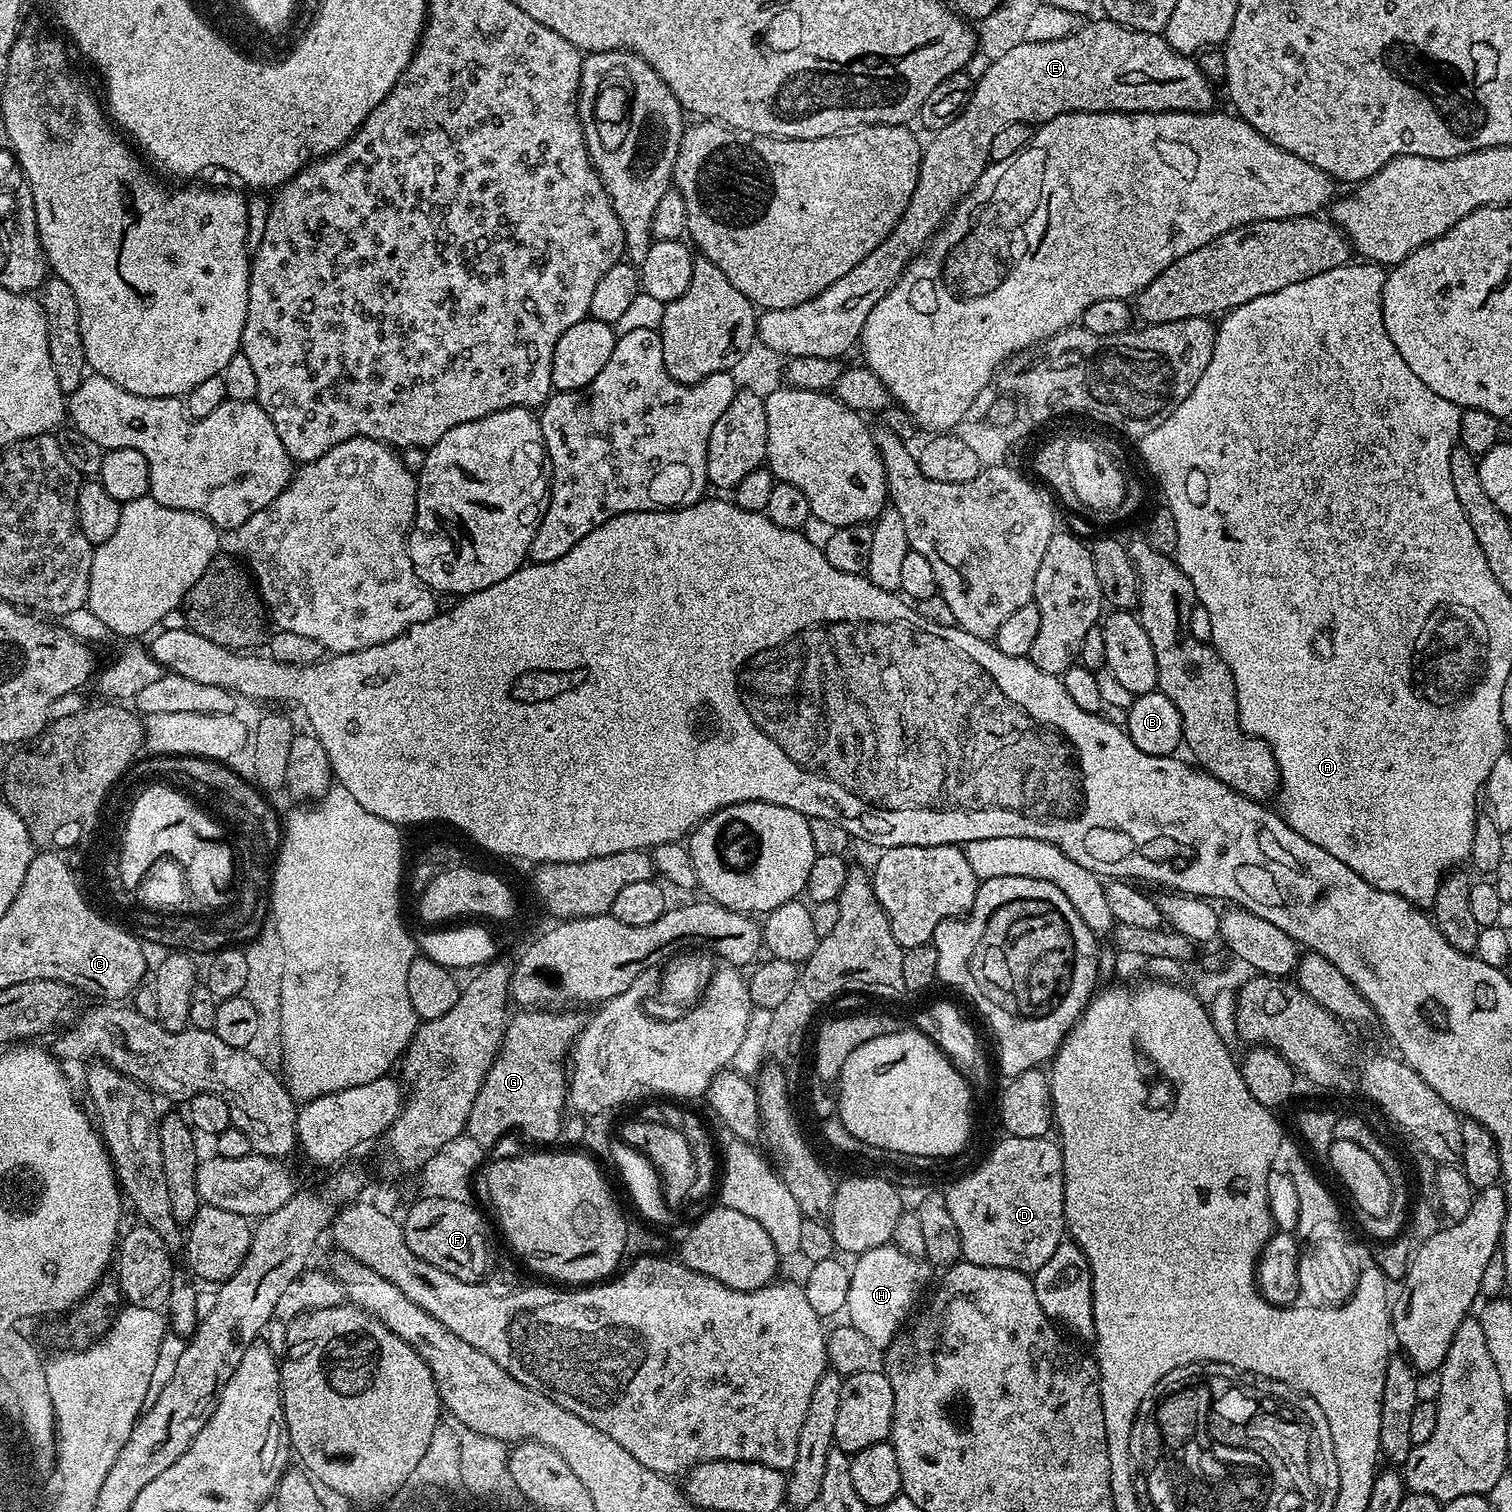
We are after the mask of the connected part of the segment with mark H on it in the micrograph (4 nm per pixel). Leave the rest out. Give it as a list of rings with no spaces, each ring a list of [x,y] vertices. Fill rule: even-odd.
[[[889,1242],[859,1253],[852,1264],[846,1320],[870,1342],[873,1349],[884,1350],[905,1327],[904,1319],[916,1304],[924,1288],[924,1268],[917,1257],[904,1254]],[[904,1324],[904,1325],[903,1325]]]

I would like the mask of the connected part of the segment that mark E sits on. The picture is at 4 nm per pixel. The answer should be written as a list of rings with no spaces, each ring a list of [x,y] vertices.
[[[1107,18],[1099,19],[1100,20],[1092,20],[1089,24],[1081,23],[1072,35],[1054,38],[1050,42],[1034,42],[1033,40],[1025,39],[1021,41],[1018,46],[1014,46],[1012,50],[1006,51],[1006,54],[1003,54],[1002,57],[991,61],[991,63],[987,65],[989,68],[981,74],[980,80],[978,76],[967,104],[965,104],[963,110],[954,118],[954,122],[950,122],[950,126],[942,126],[941,128],[935,129],[933,136],[936,137],[934,137],[929,144],[926,144],[926,147],[923,149],[920,158],[920,173],[918,174],[918,182],[914,186],[912,200],[906,206],[906,210],[902,214],[898,226],[885,238],[882,242],[882,246],[878,246],[878,250],[866,254],[866,258],[862,262],[858,262],[858,266],[854,266],[854,270],[850,270],[850,274],[838,278],[838,282],[834,282],[834,286],[826,286],[826,290],[822,290],[822,294],[818,294],[814,299],[802,302],[798,306],[770,308],[761,311],[758,316],[759,343],[772,347],[784,358],[813,356],[814,358],[830,358],[831,360],[835,360],[843,357],[843,352],[848,352],[851,348],[855,349],[860,335],[862,334],[862,326],[866,326],[866,318],[870,318],[870,310],[874,310],[874,306],[878,306],[878,302],[883,296],[900,281],[900,276],[904,273],[904,267],[906,267],[915,256],[919,256],[920,253],[924,251],[928,241],[939,232],[940,225],[951,216],[952,209],[956,207],[957,202],[976,185],[978,178],[982,178],[985,168],[987,168],[990,163],[988,158],[990,154],[990,142],[994,142],[994,137],[1006,126],[1010,126],[1014,122],[1039,126],[1046,123],[1047,120],[1053,120],[1058,114],[1066,114],[1067,112],[1207,112],[1213,107],[1212,90],[1214,90],[1214,84],[1203,76],[1203,72],[1199,69],[1195,59],[1186,57],[1181,54],[1181,52],[1175,52],[1172,47],[1168,45],[1163,35],[1154,32],[1139,32],[1133,28],[1123,28],[1121,24],[1115,24],[1113,20]]]

